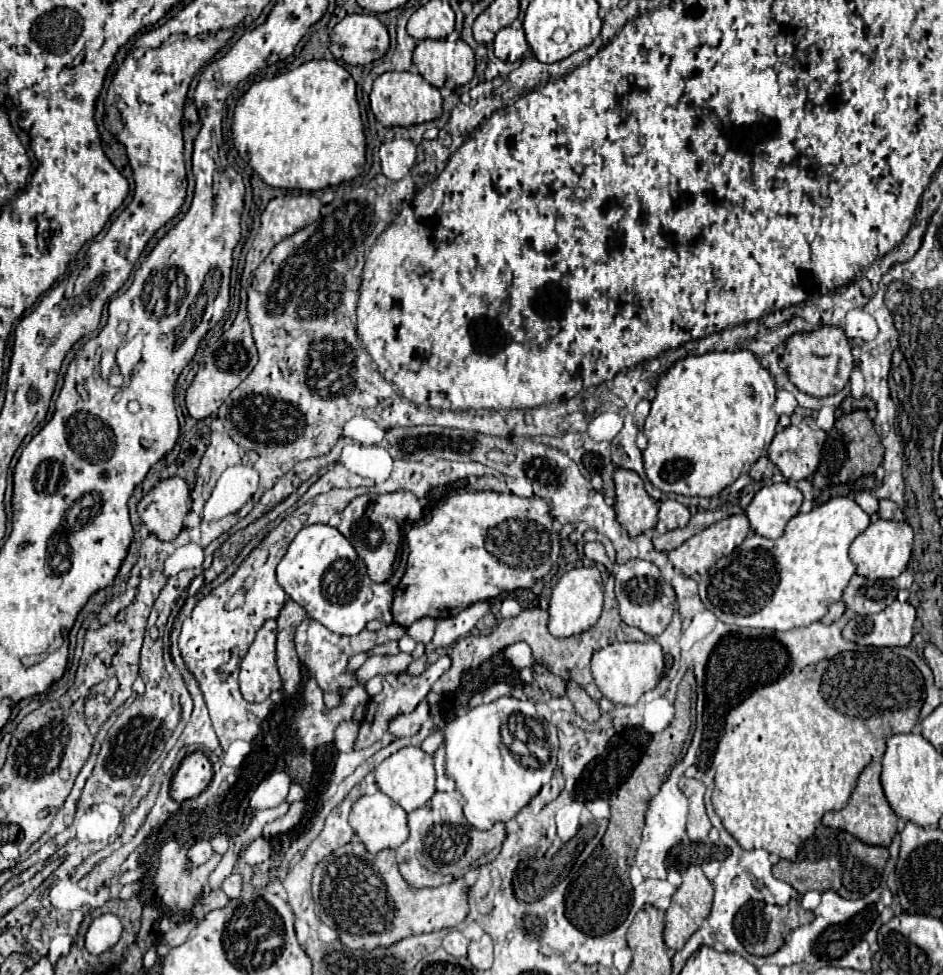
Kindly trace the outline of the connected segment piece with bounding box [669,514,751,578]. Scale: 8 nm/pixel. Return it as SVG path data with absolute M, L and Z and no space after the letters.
M737 514L737 516L729 516L709 528L705 528L703 532L691 536L689 540L685 540L679 548L671 550L669 552L669 560L673 562L673 566L677 570L681 570L685 576L689 578L697 578L697 576L703 576L719 558L723 556L729 556L747 536L749 536L749 520L745 514Z

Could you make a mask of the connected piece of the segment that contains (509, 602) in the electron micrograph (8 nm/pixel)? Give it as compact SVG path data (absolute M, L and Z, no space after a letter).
M513 598L503 600L503 604L501 604L501 616L503 618L513 618L519 612L521 612L521 606L519 606L517 600L513 600Z

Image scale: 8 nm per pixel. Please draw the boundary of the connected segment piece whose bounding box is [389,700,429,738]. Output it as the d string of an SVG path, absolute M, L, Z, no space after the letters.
M423 700L411 714L399 714L389 722L389 732L393 738L405 738L405 736L415 736L421 728L421 724L429 718L429 704Z

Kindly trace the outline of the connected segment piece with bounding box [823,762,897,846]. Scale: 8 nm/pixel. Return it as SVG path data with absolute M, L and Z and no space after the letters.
M871 762L859 776L859 782L849 798L849 804L839 812L827 812L823 816L823 824L829 828L839 828L851 832L855 838L863 840L865 844L879 844L889 846L893 836L897 834L897 816L891 810L883 788L881 788L881 762Z

